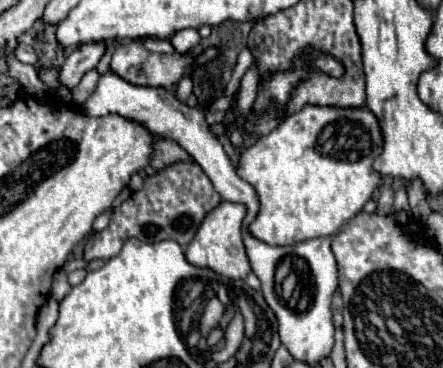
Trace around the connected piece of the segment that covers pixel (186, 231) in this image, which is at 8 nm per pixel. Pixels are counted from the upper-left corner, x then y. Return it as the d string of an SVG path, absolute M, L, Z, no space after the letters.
M177 162L165 170L159 170L157 176L147 176L143 182L143 190L131 194L111 216L111 224L101 230L93 232L85 244L85 260L91 262L93 258L109 260L119 254L123 242L127 238L139 238L141 242L161 242L161 240L175 240L181 246L187 246L193 238L197 228L201 226L203 218L221 204L221 196L215 192L211 180L205 174L205 194L203 194L203 170L199 164Z

